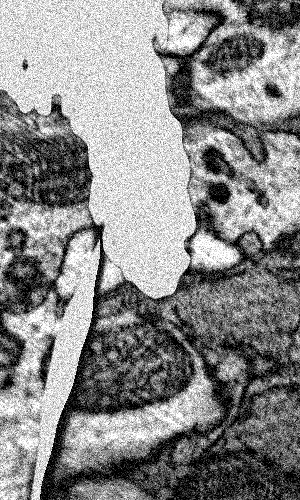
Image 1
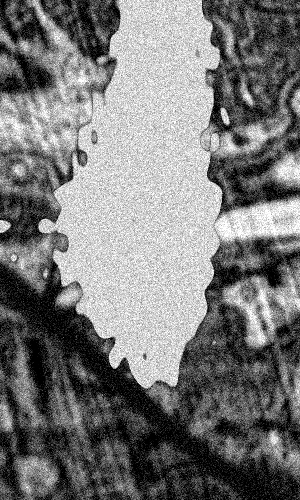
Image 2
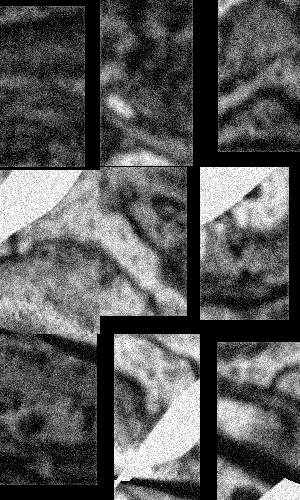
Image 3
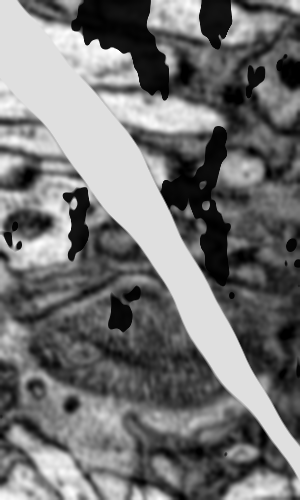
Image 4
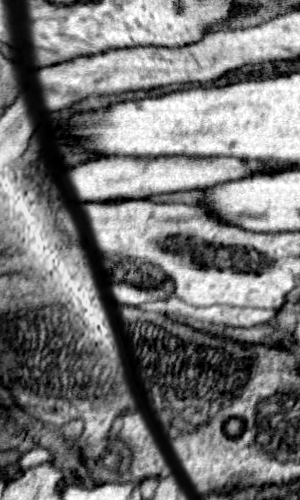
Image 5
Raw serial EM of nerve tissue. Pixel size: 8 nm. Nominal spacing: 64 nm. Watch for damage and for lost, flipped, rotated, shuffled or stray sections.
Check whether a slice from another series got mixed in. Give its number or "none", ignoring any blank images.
none

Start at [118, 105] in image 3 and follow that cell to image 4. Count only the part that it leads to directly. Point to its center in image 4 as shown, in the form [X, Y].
[248, 453]

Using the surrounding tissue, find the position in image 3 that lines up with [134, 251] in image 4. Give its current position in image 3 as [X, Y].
[276, 39]

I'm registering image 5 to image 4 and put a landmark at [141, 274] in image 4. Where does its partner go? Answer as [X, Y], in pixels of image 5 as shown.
[130, 314]

